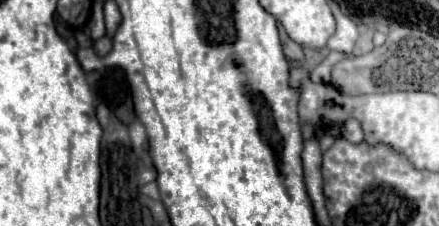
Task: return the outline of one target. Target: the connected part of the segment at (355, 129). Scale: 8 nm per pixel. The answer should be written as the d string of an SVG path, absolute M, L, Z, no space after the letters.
M349 119L349 121L341 127L341 135L343 135L349 143L361 143L361 141L363 141L361 125L359 125L355 119Z

